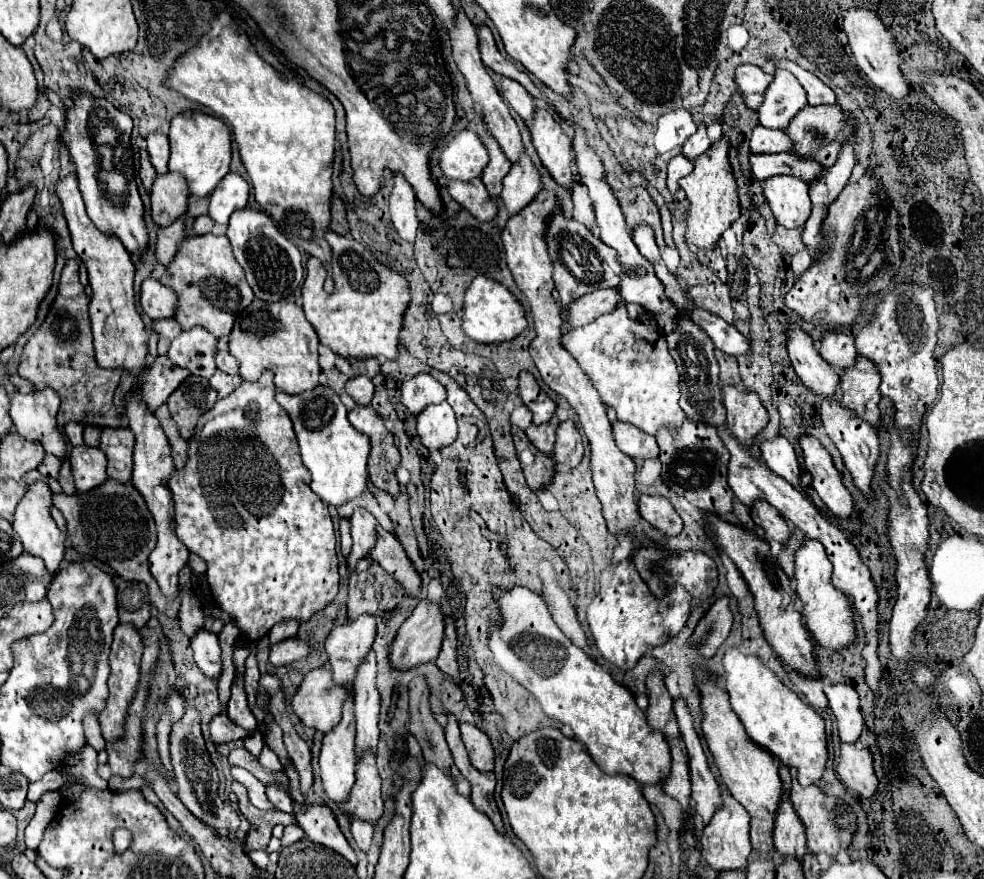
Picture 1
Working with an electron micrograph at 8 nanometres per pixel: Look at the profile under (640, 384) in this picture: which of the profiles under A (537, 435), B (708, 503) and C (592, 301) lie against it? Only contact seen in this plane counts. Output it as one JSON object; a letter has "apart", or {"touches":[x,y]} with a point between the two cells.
{"A":"apart","B":{"touches":[671,429]},"C":{"touches":[595,318]}}

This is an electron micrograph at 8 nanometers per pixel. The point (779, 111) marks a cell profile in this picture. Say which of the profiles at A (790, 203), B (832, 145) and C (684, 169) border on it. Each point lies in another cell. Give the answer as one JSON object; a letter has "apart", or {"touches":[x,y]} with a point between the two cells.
{"A":"apart","B":{"touches":[796,115]},"C":"apart"}

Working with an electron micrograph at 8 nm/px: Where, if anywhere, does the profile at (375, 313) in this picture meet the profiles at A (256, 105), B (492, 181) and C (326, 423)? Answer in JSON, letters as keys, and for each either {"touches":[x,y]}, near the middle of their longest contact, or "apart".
{"A":{"touches":[329,245]},"B":"apart","C":"apart"}

